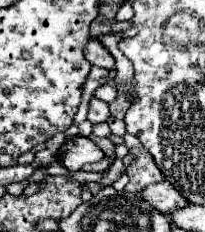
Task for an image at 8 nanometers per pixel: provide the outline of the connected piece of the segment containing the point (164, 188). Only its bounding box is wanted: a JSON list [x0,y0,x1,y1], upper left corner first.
[142,182,188,216]

